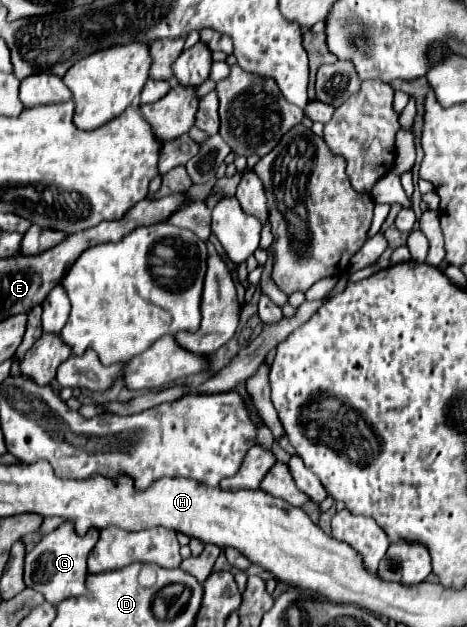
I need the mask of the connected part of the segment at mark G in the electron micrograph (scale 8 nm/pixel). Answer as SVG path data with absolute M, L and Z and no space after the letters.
M70 522L60 524L56 530L46 534L34 550L26 554L26 568L24 568L24 582L26 586L38 590L44 594L44 598L50 604L58 604L68 596L82 596L86 594L86 558L94 544L98 542L100 532L98 530L88 530L84 536L74 534L74 526Z

